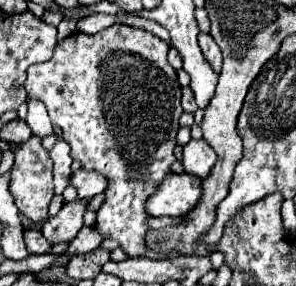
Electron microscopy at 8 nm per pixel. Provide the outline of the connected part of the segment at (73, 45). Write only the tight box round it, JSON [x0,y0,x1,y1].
[25,23,181,259]

